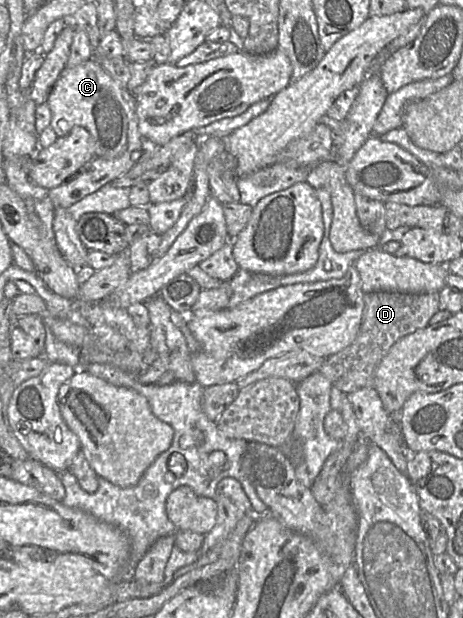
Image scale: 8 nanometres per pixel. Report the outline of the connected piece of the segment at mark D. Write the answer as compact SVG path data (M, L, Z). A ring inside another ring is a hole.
M376 291L365 293L363 299L363 318L356 339L345 349L328 357L318 370L322 375L330 380L333 386L341 390L344 394L349 394L365 387L374 387L375 372L382 358L386 355L389 349L404 336L427 327L431 317L440 310L439 292L399 293Z

